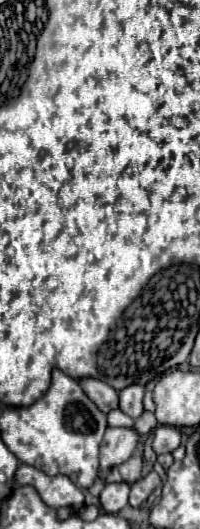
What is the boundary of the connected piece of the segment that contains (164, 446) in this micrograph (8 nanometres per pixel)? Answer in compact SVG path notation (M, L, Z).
M157 426L155 428L155 438L153 438L153 450L155 454L165 454L173 452L181 444L181 434L173 426Z

